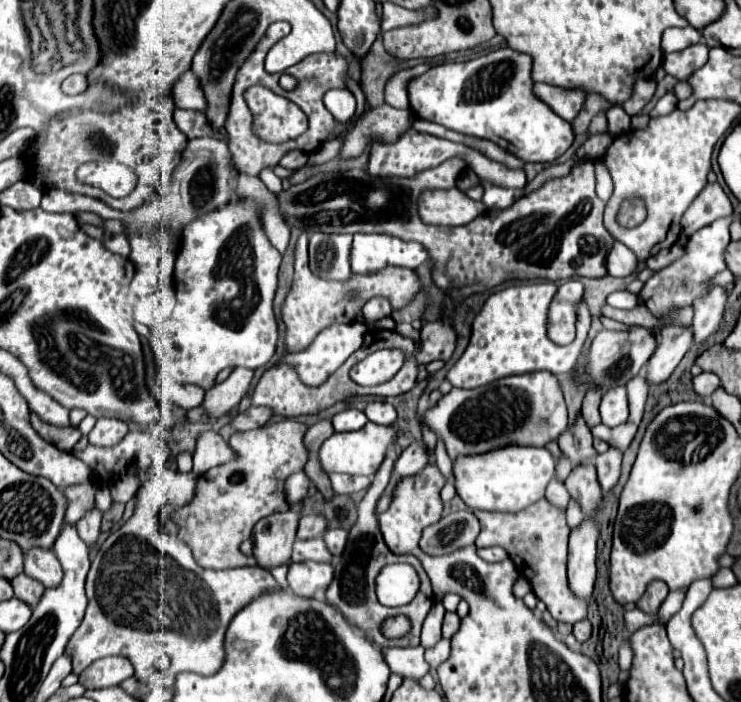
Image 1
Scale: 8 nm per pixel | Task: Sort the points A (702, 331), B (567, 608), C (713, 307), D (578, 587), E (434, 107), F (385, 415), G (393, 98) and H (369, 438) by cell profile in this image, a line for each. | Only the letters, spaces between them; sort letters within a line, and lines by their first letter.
A C
B
D
E
F
G
H

